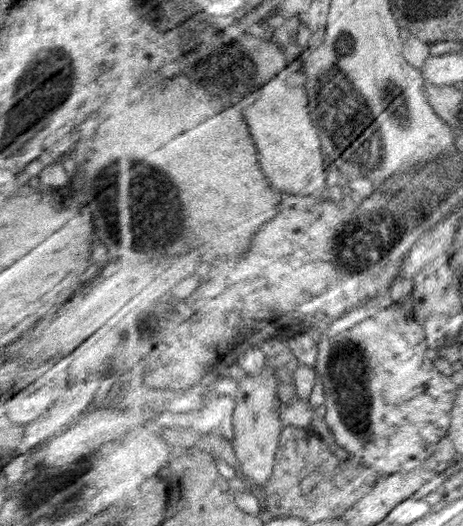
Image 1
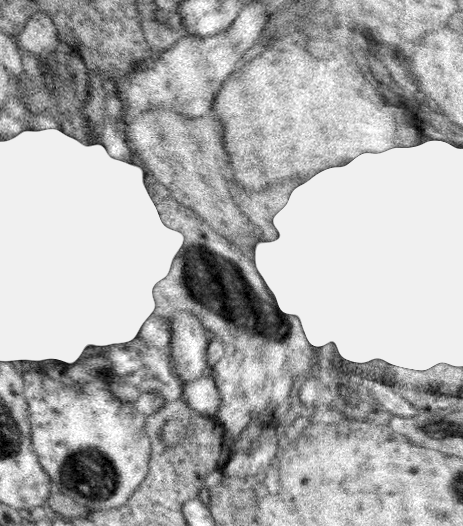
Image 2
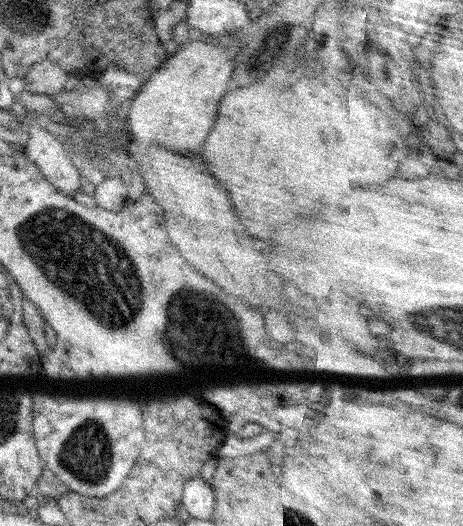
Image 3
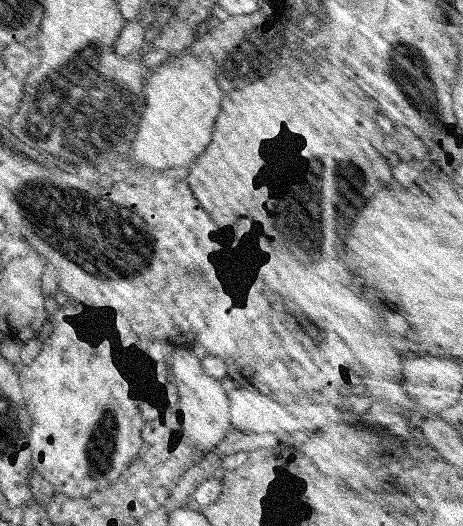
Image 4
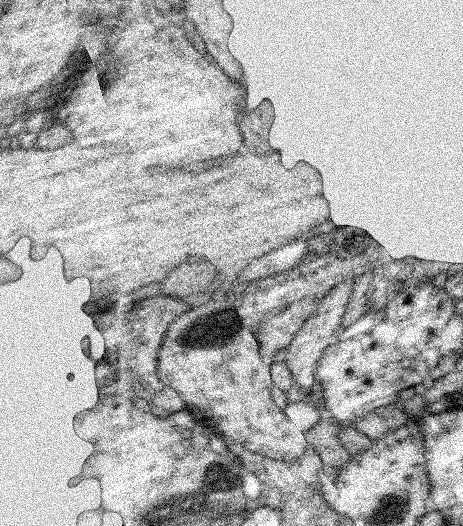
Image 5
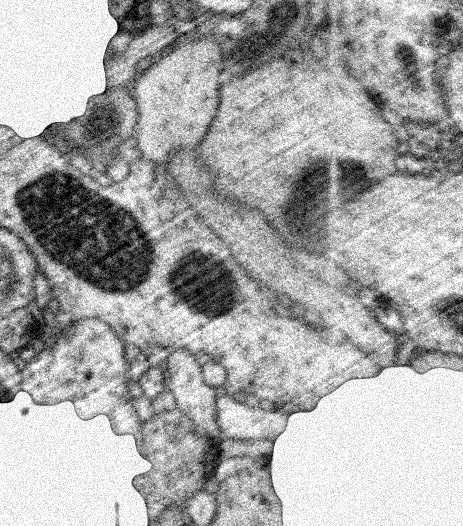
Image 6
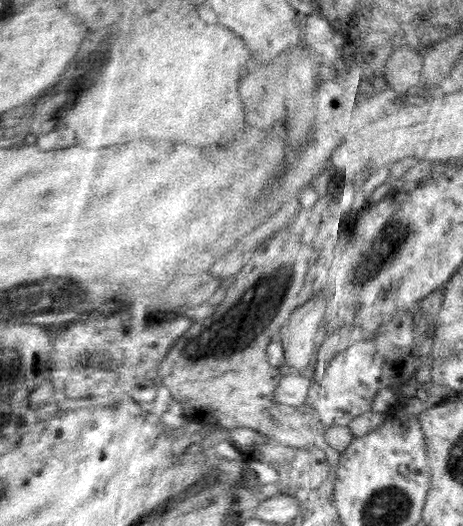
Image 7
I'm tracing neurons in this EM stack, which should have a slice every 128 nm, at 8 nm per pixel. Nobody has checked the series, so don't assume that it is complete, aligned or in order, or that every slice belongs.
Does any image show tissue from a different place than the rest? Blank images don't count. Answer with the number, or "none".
none

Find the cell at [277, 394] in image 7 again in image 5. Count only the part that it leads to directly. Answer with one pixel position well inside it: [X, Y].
[299, 417]

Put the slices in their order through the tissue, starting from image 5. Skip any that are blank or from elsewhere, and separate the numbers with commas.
5, 7, 2, 3, 6, 4, 1

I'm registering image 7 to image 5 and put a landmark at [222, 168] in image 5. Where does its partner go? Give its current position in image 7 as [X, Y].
[228, 134]

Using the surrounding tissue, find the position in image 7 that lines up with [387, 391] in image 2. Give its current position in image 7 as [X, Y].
[52, 377]

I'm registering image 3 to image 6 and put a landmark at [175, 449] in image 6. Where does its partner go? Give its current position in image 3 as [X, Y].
[175, 421]

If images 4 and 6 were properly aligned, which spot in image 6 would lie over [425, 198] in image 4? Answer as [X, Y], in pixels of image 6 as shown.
[426, 192]

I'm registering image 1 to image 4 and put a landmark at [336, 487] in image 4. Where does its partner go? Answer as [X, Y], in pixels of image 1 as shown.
[130, 503]

